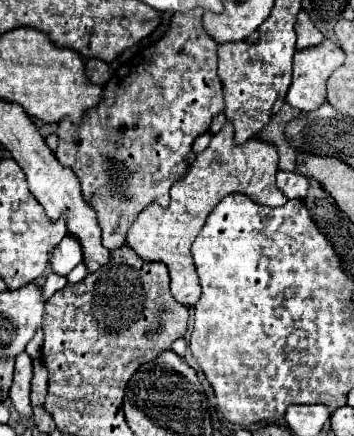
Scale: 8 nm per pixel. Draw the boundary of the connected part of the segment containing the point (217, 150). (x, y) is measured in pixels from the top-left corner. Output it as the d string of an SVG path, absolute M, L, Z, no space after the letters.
M228 121L220 133L216 133L208 145L206 151L196 155L196 161L190 165L190 171L186 173L186 179L180 183L174 183L174 187L170 189L170 205L168 207L160 207L160 205L148 205L138 219L134 221L134 225L130 227L128 235L126 235L126 243L146 261L162 261L168 265L170 271L170 287L172 287L172 295L176 301L184 303L184 305L194 305L200 299L200 281L196 275L196 267L194 267L191 255L191 246L196 239L196 235L200 233L206 217L212 213L212 209L220 203L220 199L224 199L228 193L240 191L250 195L254 201L268 205L268 207L282 207L288 199L282 195L282 191L278 191L276 187L276 171L278 171L278 149L274 143L270 141L262 141L262 139L250 139L242 145L234 143L234 123Z

